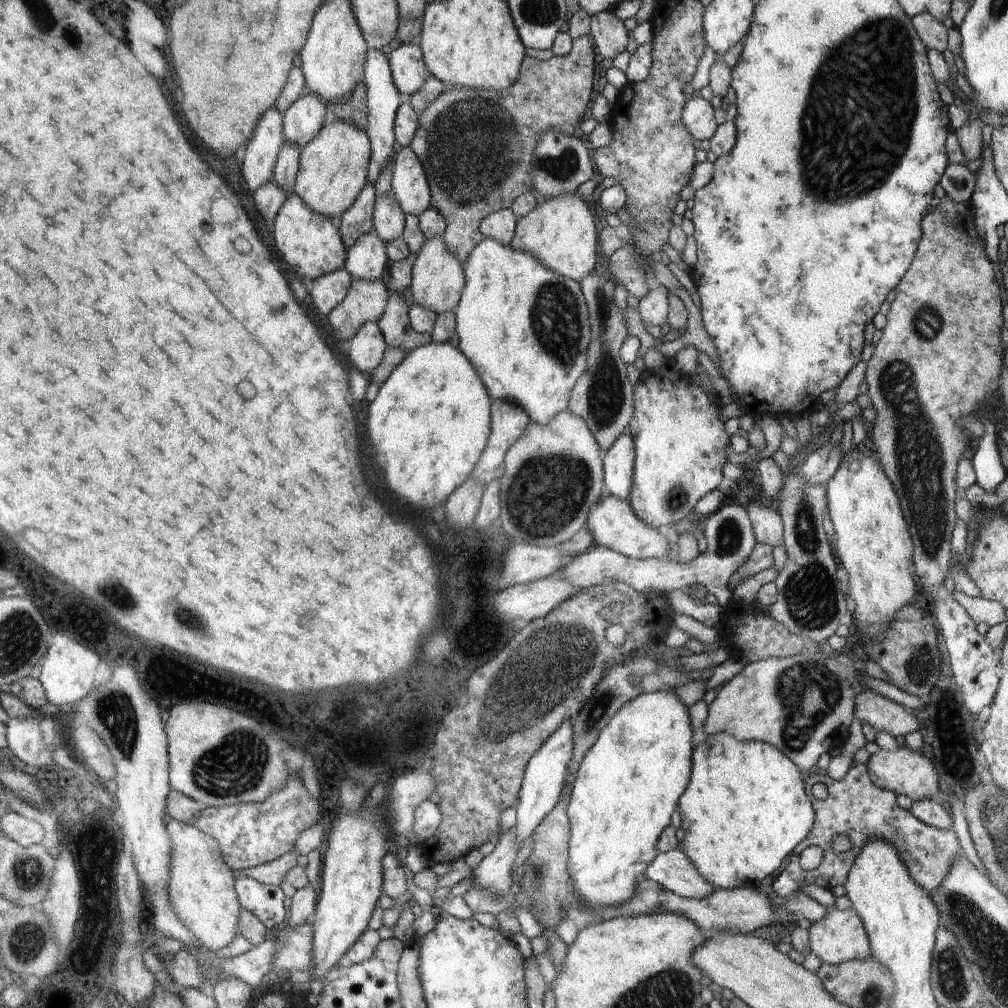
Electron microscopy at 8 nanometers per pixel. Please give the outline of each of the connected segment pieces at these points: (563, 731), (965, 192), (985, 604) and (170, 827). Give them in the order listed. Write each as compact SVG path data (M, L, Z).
M564 721L560 728L544 741L544 744L532 755L524 769L523 781L518 797L517 819L514 829L517 846L522 848L524 840L544 820L556 806L565 786L567 766L573 753L573 728L570 721Z
M949 163L939 185L954 202L968 203L975 189L975 173L968 170L966 163Z
M956 589L950 595L976 624L984 622L992 628L1006 621L1005 608L999 602L985 599L982 596L972 598Z
M171 819L166 828L172 841L167 884L172 908L206 948L218 952L238 935L242 908L235 891L233 870L226 864L217 840L194 825Z

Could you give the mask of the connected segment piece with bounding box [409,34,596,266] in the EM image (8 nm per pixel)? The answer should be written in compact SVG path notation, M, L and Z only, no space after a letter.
M588 34L573 39L572 50L563 57L541 61L525 56L517 81L506 90L449 87L418 115L417 129L409 147L423 166L431 190L431 207L447 220L441 239L462 266L476 245L485 239L479 231L484 218L499 210L510 209L513 200L534 189L531 164L544 133L554 129L554 132L573 135L584 119L594 84L595 50L593 38Z

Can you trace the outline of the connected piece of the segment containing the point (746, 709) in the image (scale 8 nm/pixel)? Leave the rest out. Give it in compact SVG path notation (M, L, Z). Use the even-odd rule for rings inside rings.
M807 651L806 656L794 656L794 658L767 658L764 660L748 663L736 676L724 683L724 686L718 691L715 700L708 707L708 718L704 723L704 730L707 735L713 735L718 732L727 732L735 736L739 741L762 741L775 746L783 752L792 762L802 771L810 770L812 766L817 764L818 758L830 750L834 746L842 746L849 734L849 728L852 724L855 712L855 696L858 693L856 682L853 679L855 672L852 668L847 668L837 660L836 655L830 658L828 653L820 653L815 651Z

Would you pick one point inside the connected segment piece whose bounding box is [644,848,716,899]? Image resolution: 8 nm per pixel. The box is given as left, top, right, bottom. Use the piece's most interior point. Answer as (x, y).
(673, 870)

